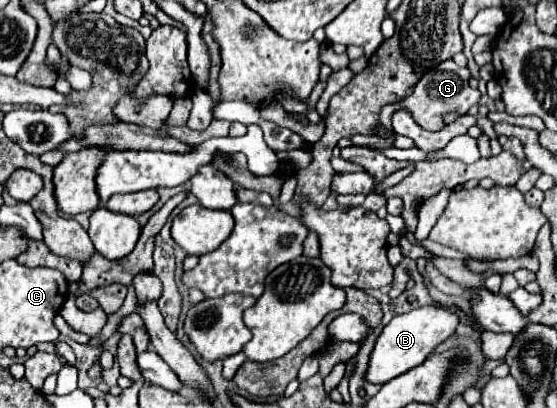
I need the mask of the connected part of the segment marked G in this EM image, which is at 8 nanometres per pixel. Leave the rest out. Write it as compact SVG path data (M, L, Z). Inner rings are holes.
M453 59L449 61L443 61L437 69L429 71L427 75L421 77L421 81L415 85L413 93L409 97L405 97L403 101L399 103L393 103L393 105L385 105L383 111L381 111L381 125L385 129L391 129L393 133L393 125L391 125L391 117L395 111L407 111L411 113L411 117L423 127L423 129L429 129L429 131L439 131L443 127L443 121L441 121L441 115L445 111L457 111L459 115L465 115L467 109L471 105L475 105L481 97L481 93L477 89L471 89L469 87L469 69L467 67L459 67Z

